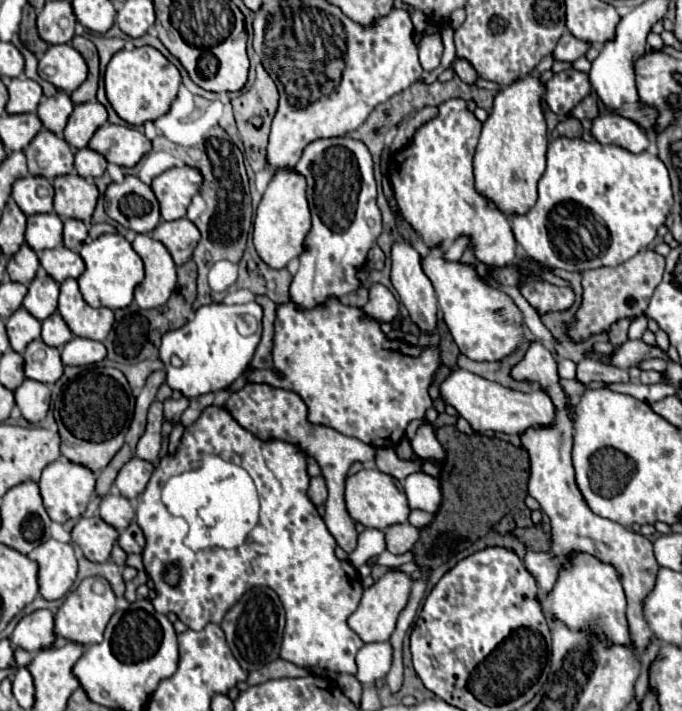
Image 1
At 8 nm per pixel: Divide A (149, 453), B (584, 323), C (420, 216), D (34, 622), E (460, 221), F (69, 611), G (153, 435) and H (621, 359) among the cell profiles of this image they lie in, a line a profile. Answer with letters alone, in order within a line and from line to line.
A G
B
C E
D
F
H

